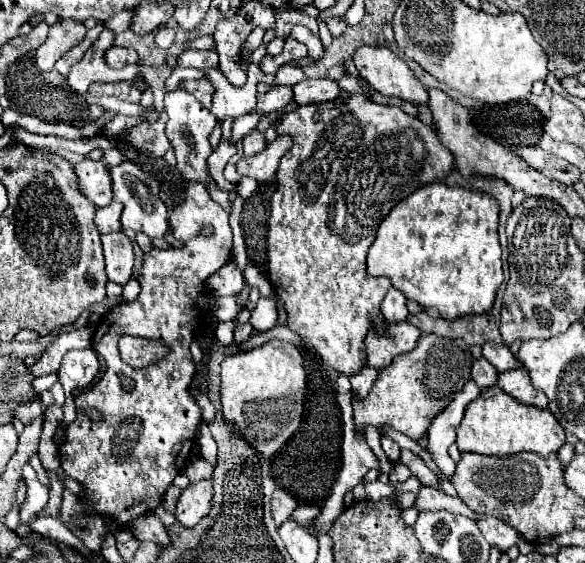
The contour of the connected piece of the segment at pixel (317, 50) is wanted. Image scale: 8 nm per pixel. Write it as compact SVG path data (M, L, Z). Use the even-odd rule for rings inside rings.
M311 36L311 38L305 38L303 44L307 46L308 56L316 63L321 62L323 56L325 56L325 48L321 44L321 38L319 36Z

